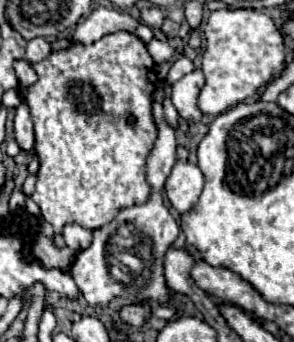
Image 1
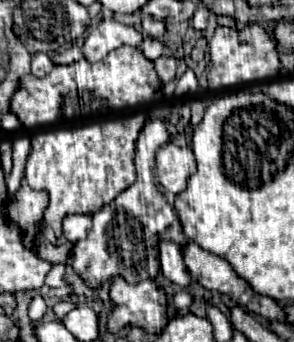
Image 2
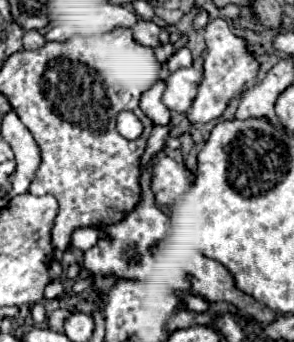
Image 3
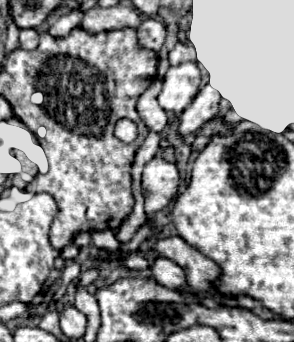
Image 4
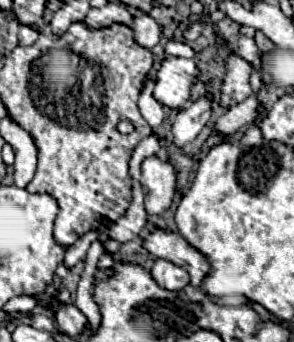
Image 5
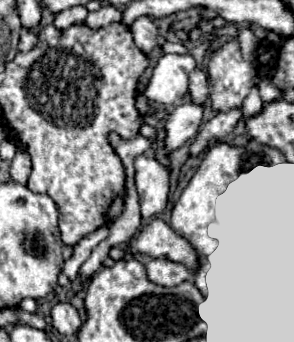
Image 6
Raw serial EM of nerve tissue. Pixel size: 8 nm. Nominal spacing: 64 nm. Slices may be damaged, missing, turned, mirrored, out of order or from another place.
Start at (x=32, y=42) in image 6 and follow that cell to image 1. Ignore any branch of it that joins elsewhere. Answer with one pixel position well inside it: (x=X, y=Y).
(x=37, y=48)

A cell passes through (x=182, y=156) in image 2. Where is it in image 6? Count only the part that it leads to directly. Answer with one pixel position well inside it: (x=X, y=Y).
(x=152, y=181)

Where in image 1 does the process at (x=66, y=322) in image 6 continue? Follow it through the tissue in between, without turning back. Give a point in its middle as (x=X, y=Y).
(x=91, y=335)

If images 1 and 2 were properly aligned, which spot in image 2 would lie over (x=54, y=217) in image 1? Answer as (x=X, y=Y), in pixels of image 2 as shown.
(x=50, y=209)

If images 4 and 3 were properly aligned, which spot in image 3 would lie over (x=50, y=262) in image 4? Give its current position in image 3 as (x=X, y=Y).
(x=53, y=262)

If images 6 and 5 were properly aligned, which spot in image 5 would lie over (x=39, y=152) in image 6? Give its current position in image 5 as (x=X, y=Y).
(x=40, y=154)

